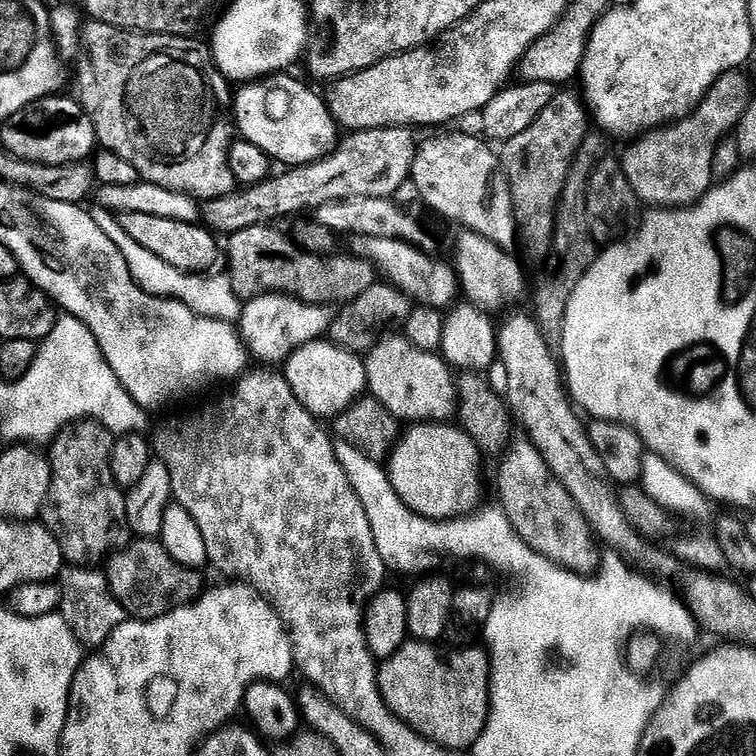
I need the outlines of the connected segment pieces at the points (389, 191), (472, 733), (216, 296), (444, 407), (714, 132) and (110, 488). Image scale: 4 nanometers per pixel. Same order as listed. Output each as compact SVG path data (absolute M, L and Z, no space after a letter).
M411 127L407 128L371 128L370 130L362 130L361 132L352 132L351 134L339 141L336 147L328 153L327 156L323 156L320 160L315 160L309 164L302 164L296 167L289 167L284 170L281 176L276 176L276 174L269 175L268 179L264 180L260 184L249 187L247 190L237 190L230 196L223 196L217 200L205 200L200 204L200 220L203 221L205 225L213 233L221 234L231 234L237 232L238 230L246 230L247 228L255 228L257 226L267 225L269 222L276 222L279 216L292 216L295 212L308 212L311 213L313 210L318 209L322 206L326 206L327 203L342 203L344 200L354 200L354 199L389 199L395 197L395 192L399 190L403 184L407 185L409 183L410 177L412 175L412 162L416 157L416 150L418 147L418 140L412 137L413 129Z
M407 642L379 669L386 706L419 736L453 750L471 749L488 721L488 678L492 666L483 647L452 650L448 660L432 642Z
M112 222L112 225L107 225L106 231L120 248L122 258L138 260L138 270L133 274L133 277L143 292L148 292L152 296L163 296L165 300L182 302L197 316L205 316L211 320L239 321L242 301L234 294L227 275L216 276L217 274L183 272L170 266L170 262L162 262L162 258L158 258L158 254L150 254L150 250L138 246L138 242L134 242L134 238L130 238L121 230L119 223Z
M389 334L366 353L367 391L400 422L448 422L458 412L458 380L453 369L435 352L418 350L400 334Z
M740 70L722 74L718 82L714 82L712 89L705 94L702 103L683 120L645 132L635 142L627 145L628 153L622 156L624 174L641 205L648 204L644 206L652 208L686 208L689 204L701 200L709 188L713 187L710 164L713 161L714 150L719 146L720 141L735 129L743 112L747 110L748 104L754 100L752 84L743 76L744 74Z
M91 418L68 424L51 441L52 481L42 523L54 534L69 565L99 565L133 539L126 518L126 492L114 482L110 470L113 443L113 433Z

